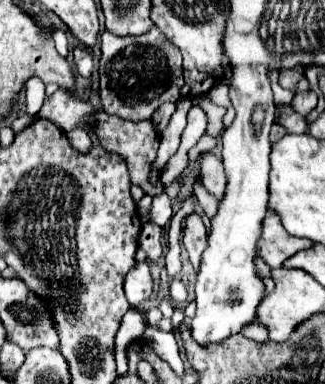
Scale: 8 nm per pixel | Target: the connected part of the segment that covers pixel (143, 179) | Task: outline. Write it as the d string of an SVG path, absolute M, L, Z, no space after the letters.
M99 111L97 113L97 129L95 129L95 135L99 137L103 149L107 153L117 153L125 159L127 163L127 169L129 169L129 175L131 175L131 183L133 185L139 185L147 195L155 197L163 191L163 185L160 180L157 183L151 183L149 181L149 175L153 171L153 163L157 159L157 147L159 147L159 137L155 133L155 129L151 127L153 123L151 121L143 121L143 123L131 123L131 121L125 121L125 119L119 119L115 115L107 115L105 111Z

